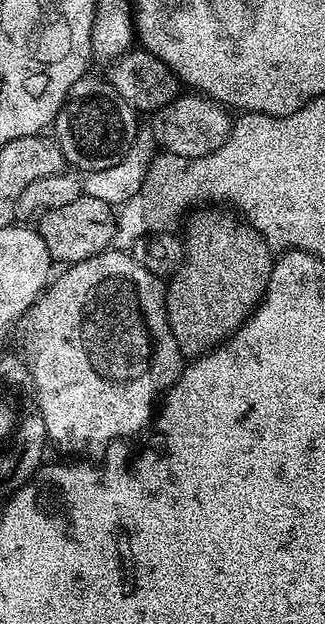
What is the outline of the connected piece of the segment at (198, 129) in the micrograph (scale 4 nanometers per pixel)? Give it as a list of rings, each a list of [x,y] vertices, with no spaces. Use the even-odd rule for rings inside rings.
[[[198,93],[179,94],[170,102],[158,108],[149,116],[148,124],[155,134],[155,141],[163,152],[174,157],[199,160],[203,155],[215,150],[230,135],[232,115],[225,106]]]

